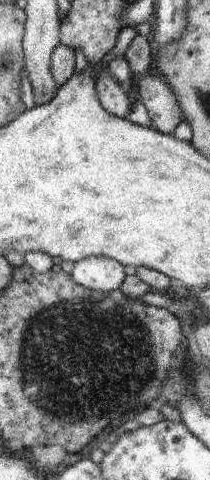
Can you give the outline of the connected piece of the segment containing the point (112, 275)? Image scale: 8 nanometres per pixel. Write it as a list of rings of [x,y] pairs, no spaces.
[[[89,256],[76,261],[70,274],[75,283],[105,294],[119,290],[126,276],[117,260],[105,256]]]

